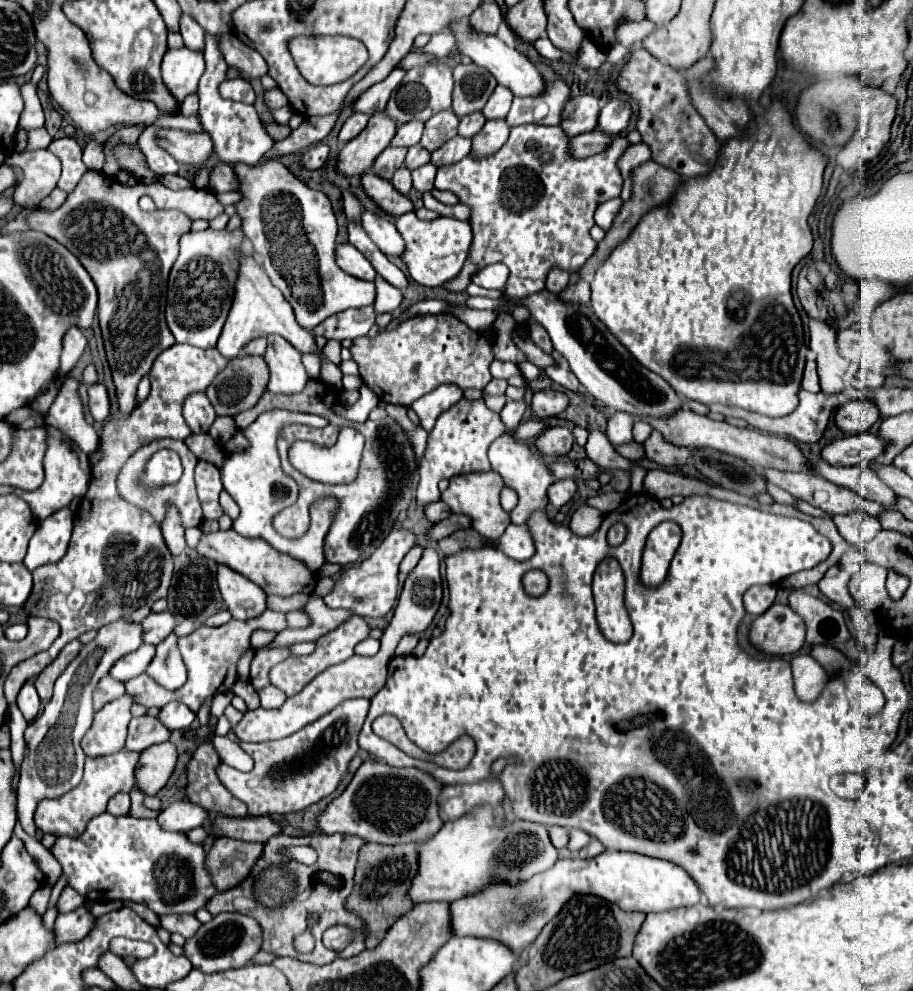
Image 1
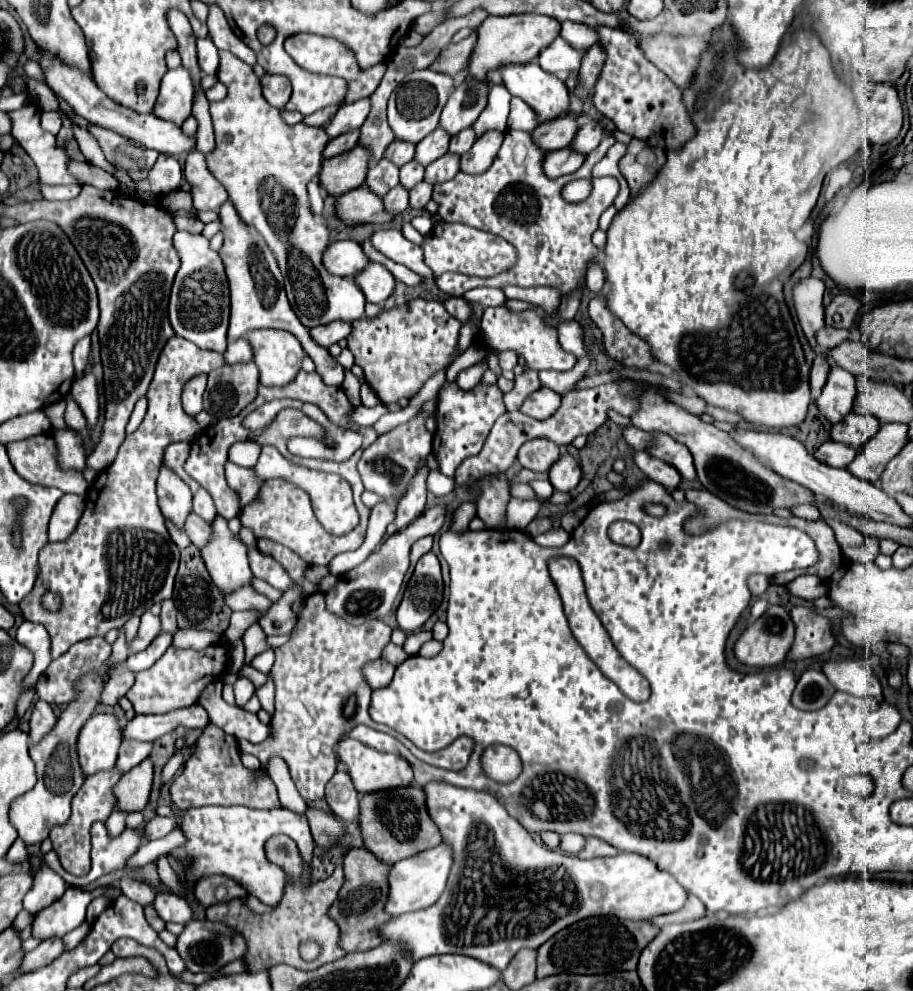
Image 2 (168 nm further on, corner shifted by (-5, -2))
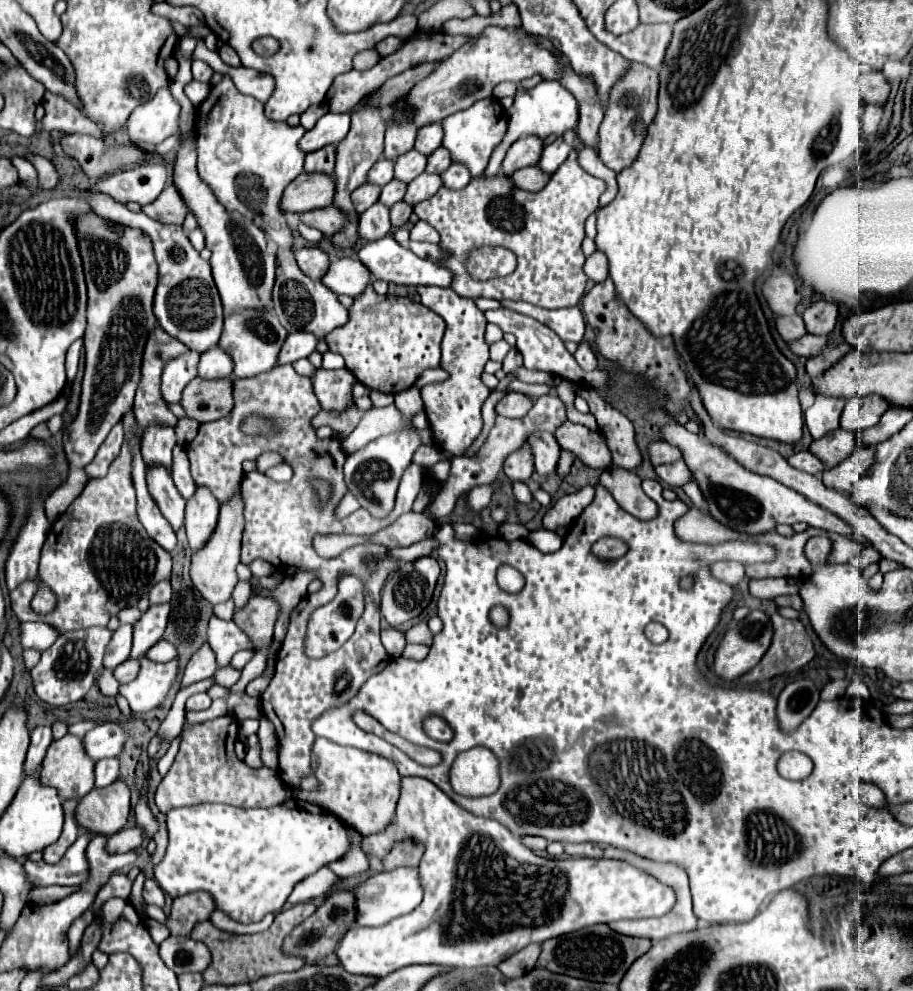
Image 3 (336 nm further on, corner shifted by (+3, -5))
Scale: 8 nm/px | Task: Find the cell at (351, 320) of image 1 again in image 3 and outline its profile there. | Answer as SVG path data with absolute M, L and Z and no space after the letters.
M290 333L286 343L284 343L284 349L280 351L278 355L278 361L280 365L284 363L294 363L296 359L302 359L302 357L308 357L318 345L318 337L314 337L312 333Z

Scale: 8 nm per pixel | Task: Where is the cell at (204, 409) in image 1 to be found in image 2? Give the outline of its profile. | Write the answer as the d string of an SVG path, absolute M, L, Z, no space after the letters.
M198 374L194 378L190 378L186 384L184 384L184 390L182 390L182 406L186 410L186 414L194 416L202 410L202 394L204 394L204 388L206 388L206 374Z

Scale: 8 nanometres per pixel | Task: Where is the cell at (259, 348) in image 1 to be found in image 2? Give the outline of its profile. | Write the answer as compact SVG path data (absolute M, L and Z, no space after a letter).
M238 338L228 344L224 352L224 362L226 364L242 364L242 362L252 362L252 348L248 346L246 338Z

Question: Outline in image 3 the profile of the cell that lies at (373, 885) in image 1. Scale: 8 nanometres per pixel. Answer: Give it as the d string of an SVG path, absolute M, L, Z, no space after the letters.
M336 889L332 891L326 901L316 909L314 915L310 915L304 923L300 923L286 939L284 939L284 951L288 955L304 957L310 965L340 965L340 959L336 957L336 949L344 933L356 923L356 895L348 889Z

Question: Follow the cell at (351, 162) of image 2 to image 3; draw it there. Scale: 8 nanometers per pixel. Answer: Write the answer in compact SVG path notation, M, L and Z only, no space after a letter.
M302 173L284 191L282 211L304 213L318 207L328 207L336 195L336 181L326 173Z

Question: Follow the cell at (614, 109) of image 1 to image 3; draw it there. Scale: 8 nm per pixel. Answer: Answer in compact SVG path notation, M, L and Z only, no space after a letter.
M558 137L554 143L544 147L542 159L538 161L538 167L546 173L554 173L566 161L570 151L572 151L572 143L566 143L564 137Z

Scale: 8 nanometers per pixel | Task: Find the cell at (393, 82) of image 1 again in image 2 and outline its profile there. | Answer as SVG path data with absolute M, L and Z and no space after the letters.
M360 100L360 102L354 102L354 104L342 104L340 110L334 114L334 118L324 128L326 134L330 138L336 138L340 134L358 130L364 124L364 120L366 120L368 110L370 110L368 100Z

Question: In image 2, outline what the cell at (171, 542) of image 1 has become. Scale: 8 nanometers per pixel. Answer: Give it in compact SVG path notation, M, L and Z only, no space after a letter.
M166 464L160 466L156 494L162 514L182 528L184 518L192 510L192 494L190 488L180 480L180 476L174 470L170 470Z

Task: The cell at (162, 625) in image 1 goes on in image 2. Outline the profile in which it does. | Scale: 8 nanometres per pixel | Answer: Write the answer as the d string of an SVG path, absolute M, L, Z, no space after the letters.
M146 612L142 616L136 638L130 642L130 652L140 652L140 650L148 648L152 638L156 638L156 634L160 634L160 618L154 616L152 612Z

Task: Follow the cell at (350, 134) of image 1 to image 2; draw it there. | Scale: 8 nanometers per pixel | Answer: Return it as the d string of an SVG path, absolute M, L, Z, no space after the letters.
M358 130L346 132L346 134L338 136L338 138L332 138L332 140L326 144L322 156L324 156L324 158L334 158L334 156L338 156L338 154L344 154L344 152L352 150L352 148L356 146L356 142L358 142Z

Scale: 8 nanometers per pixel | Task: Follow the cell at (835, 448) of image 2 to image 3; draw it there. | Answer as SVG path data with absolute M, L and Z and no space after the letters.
M800 451L800 453L792 455L792 457L788 459L788 463L790 463L794 469L800 469L800 471L812 473L812 475L822 475L822 471L826 469L824 463L822 463L816 455L812 455L810 451Z

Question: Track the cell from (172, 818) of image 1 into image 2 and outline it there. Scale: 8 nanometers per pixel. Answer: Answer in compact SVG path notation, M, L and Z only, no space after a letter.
M154 816L150 822L146 822L146 826L144 826L144 836L146 836L148 840L156 840L156 838L166 836L172 828L174 828L174 820L172 820L172 818Z

